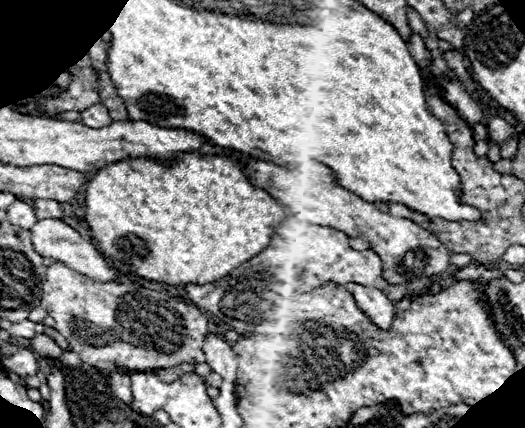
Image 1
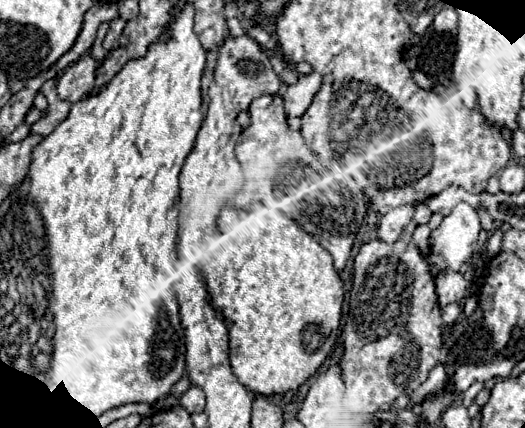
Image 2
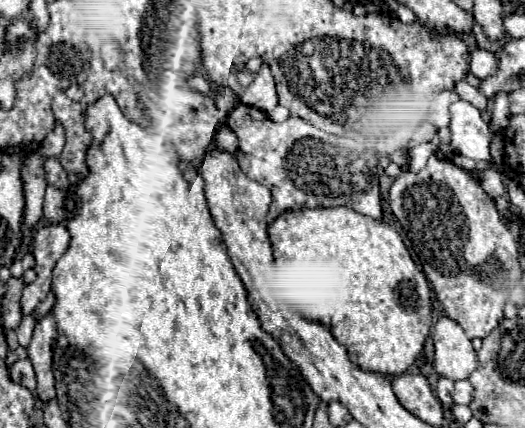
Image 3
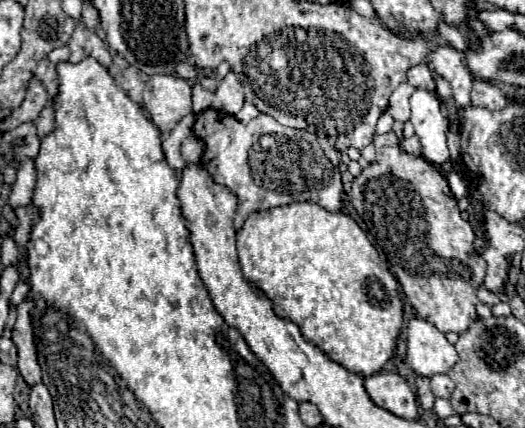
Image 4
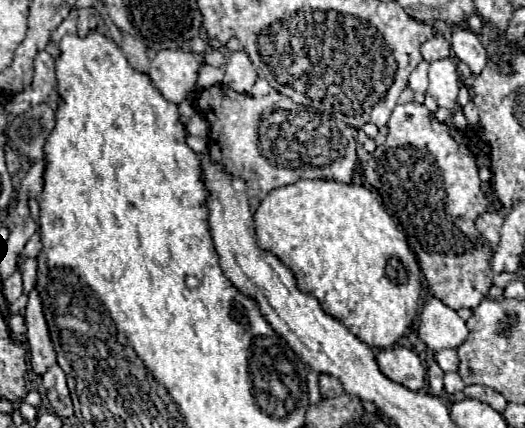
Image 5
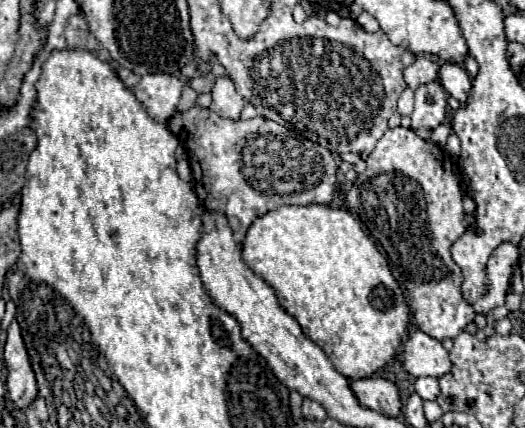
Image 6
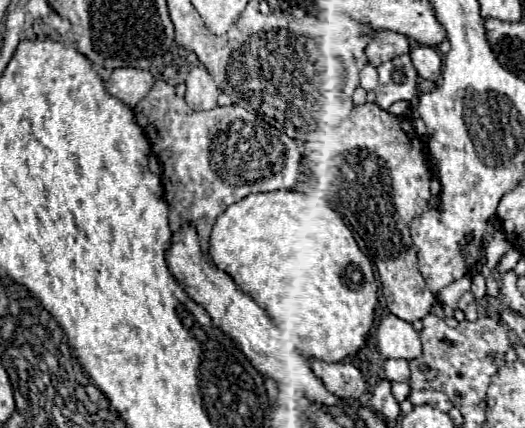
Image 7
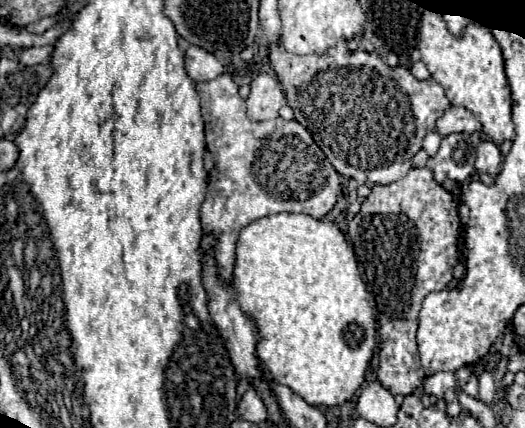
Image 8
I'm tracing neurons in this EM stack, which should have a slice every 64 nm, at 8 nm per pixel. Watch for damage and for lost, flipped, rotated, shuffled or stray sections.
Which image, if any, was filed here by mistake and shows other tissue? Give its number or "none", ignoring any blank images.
none

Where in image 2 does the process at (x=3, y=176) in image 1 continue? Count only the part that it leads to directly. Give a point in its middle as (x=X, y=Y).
(x=266, y=424)

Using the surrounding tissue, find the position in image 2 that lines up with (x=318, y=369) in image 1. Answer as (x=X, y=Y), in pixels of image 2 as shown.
(x=385, y=131)

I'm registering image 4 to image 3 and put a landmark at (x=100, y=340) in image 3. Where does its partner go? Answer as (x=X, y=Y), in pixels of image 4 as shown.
(x=81, y=311)

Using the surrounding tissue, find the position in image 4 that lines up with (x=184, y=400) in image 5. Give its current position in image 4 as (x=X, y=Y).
(x=165, y=421)

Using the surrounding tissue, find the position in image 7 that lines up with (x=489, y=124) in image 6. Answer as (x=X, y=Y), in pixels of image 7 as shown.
(x=459, y=102)

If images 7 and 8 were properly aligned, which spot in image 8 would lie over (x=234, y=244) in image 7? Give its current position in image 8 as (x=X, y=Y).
(x=257, y=253)

